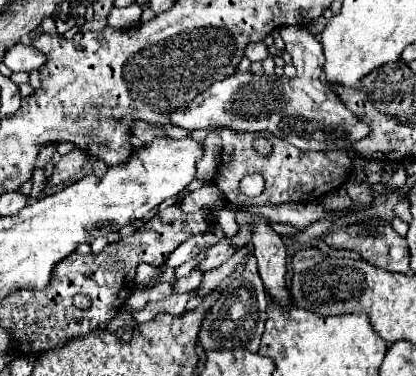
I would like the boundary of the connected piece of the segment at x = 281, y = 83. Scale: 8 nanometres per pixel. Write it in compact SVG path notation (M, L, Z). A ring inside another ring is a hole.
M287 25L279 29L287 43L287 53L293 55L293 65L297 77L265 77L253 73L235 71L225 81L211 85L207 91L199 93L191 107L175 109L169 113L173 125L187 131L205 129L211 125L231 127L235 131L269 131L281 139L287 139L299 149L327 151L327 149L349 149L353 141L369 133L369 129L333 95L333 91L323 85L323 49L321 43L303 27ZM317 89L317 93L315 93ZM289 111L289 113L287 113ZM295 111L295 113L291 113Z

